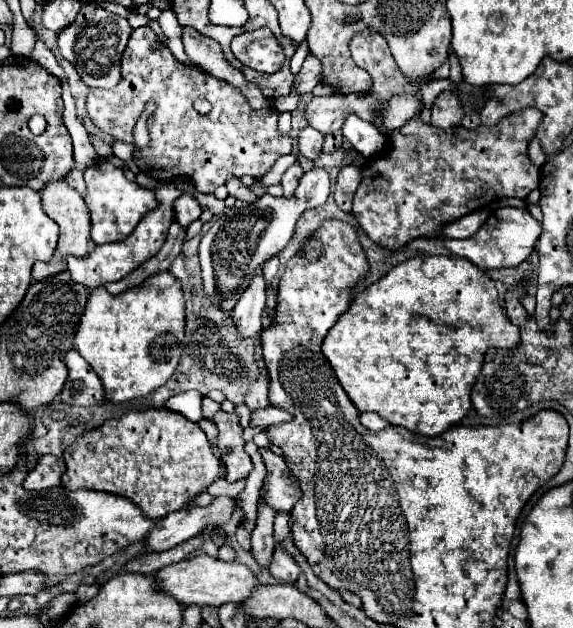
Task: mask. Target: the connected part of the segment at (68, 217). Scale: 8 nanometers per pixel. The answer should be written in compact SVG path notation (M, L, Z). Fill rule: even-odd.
M55 181L49 183L43 191L41 191L41 201L43 201L43 211L59 225L59 243L55 249L55 255L51 261L47 263L35 263L33 267L33 281L43 281L47 277L53 277L61 271L67 269L67 257L85 257L89 251L89 209L83 201L83 197L71 189L65 181Z

